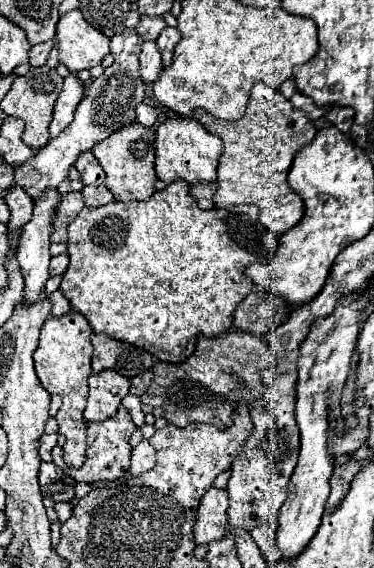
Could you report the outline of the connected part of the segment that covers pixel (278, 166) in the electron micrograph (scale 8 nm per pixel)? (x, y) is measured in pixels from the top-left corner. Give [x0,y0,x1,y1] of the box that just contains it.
[193,82,317,234]

